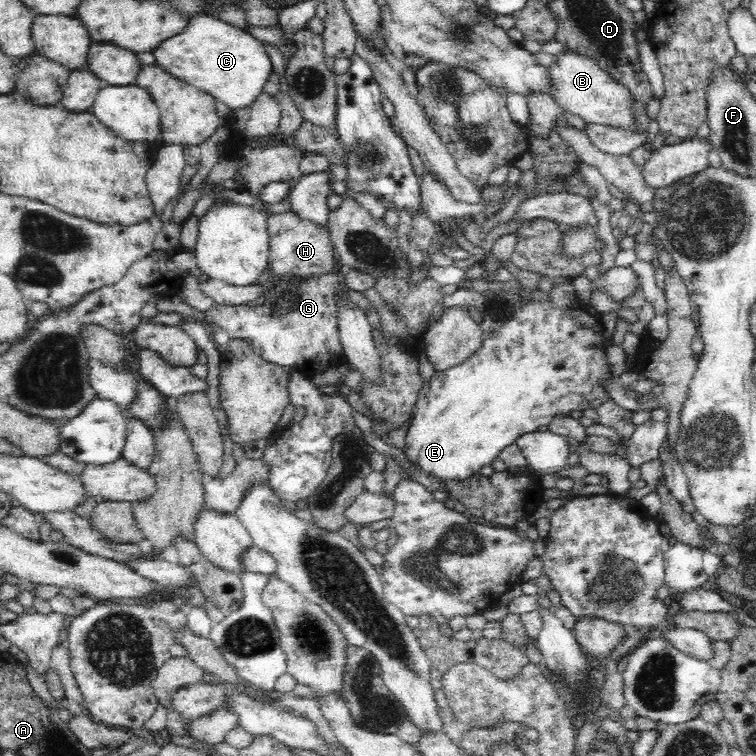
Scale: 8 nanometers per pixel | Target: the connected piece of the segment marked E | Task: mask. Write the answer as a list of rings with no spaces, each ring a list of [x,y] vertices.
[[[522,293],[523,298],[518,300],[518,304],[513,309],[509,308],[501,296],[496,299],[492,299],[487,303],[486,313],[499,320],[502,324],[498,330],[494,332],[485,332],[483,343],[480,345],[478,351],[474,355],[468,357],[462,364],[457,364],[455,367],[447,368],[443,371],[437,371],[427,381],[423,382],[423,387],[420,389],[418,400],[415,404],[415,410],[412,416],[412,422],[408,426],[408,432],[405,438],[406,456],[428,476],[432,478],[444,478],[444,480],[464,480],[469,476],[474,476],[480,472],[483,466],[488,466],[492,461],[497,458],[498,453],[509,444],[514,444],[516,438],[520,434],[526,432],[534,432],[539,426],[549,426],[552,422],[552,418],[556,416],[563,416],[572,412],[572,410],[584,411],[587,408],[598,408],[602,406],[606,400],[608,400],[608,392],[604,389],[602,382],[606,380],[616,380],[618,378],[612,377],[610,366],[608,365],[608,358],[606,357],[607,342],[603,336],[600,336],[601,332],[597,332],[595,328],[585,328],[580,320],[574,319],[570,315],[571,307],[564,305],[563,307],[552,306],[549,295],[545,305],[540,305],[534,299],[530,299],[530,296]]]

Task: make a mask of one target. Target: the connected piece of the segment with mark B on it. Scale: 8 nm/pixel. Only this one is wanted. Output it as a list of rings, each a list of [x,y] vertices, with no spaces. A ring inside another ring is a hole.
[[[564,53],[560,60],[550,66],[551,96],[560,107],[573,115],[582,117],[587,124],[620,126],[628,131],[633,130],[633,96],[624,84],[618,84],[608,72],[602,71],[598,64],[588,56]]]

